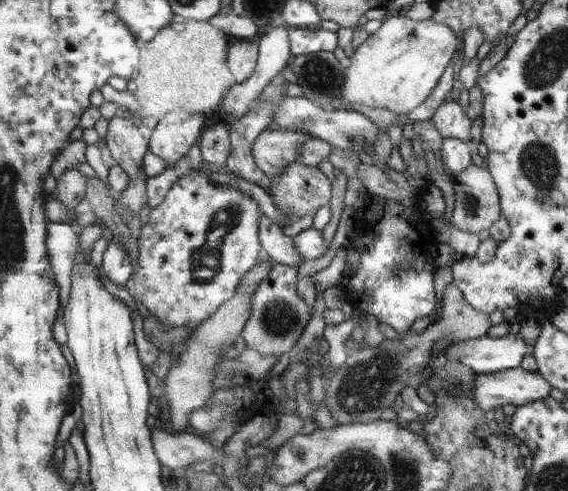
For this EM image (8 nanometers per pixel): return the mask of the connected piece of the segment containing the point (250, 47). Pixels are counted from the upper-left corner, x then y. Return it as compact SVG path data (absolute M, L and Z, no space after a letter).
M236 42L229 47L227 53L227 66L234 76L236 84L246 81L257 66L259 45L253 42Z

